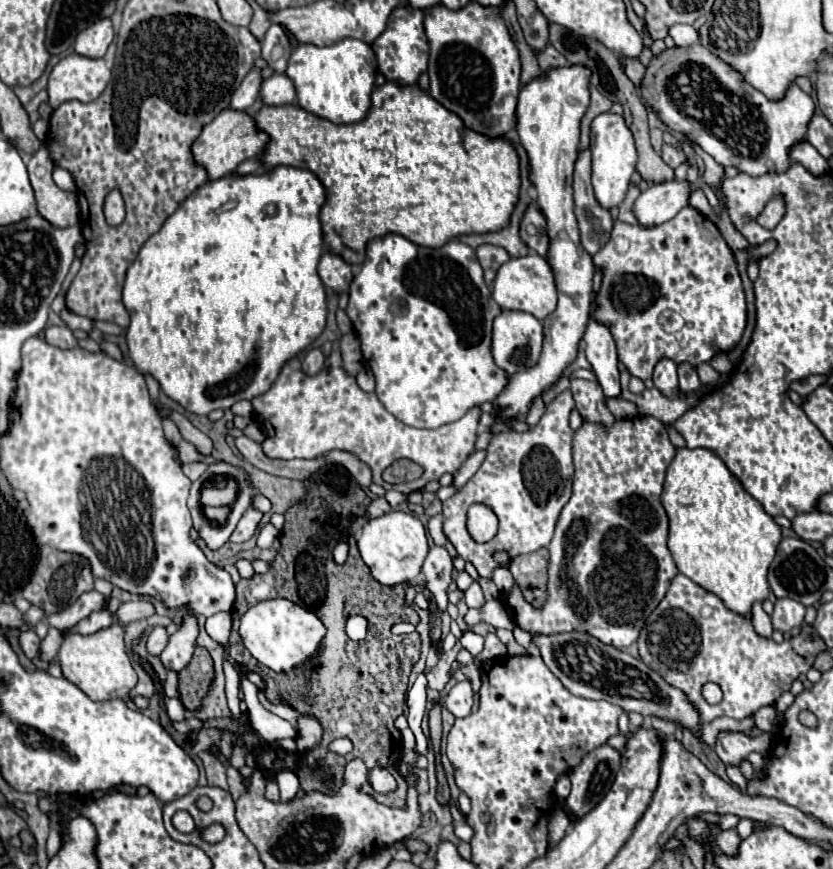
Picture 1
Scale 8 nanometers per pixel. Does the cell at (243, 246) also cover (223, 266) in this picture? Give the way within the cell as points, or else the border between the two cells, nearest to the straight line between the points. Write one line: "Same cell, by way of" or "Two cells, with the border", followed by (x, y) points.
Same cell, by way of (229, 252)

